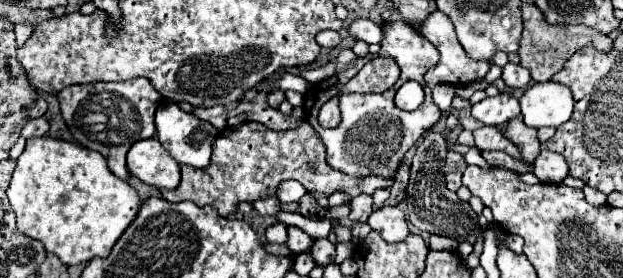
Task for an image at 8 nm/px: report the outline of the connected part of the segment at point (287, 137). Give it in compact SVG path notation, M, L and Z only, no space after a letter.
M299 118L297 128L271 130L261 122L243 122L239 126L227 126L213 146L211 166L205 170L183 166L181 184L175 190L161 190L169 202L191 200L197 206L215 206L221 216L233 214L237 202L255 202L259 198L277 198L279 184L285 180L301 182L309 192L333 194L343 192L351 198L359 194L373 194L375 188L389 188L393 180L379 176L353 178L327 164L327 154L319 134L307 124L307 118Z

